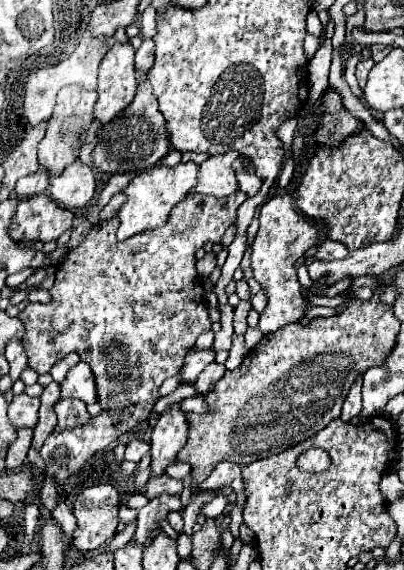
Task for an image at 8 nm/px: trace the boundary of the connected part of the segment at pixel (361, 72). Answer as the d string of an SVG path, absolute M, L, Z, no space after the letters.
M372 57L362 59L362 61L356 65L356 79L358 79L360 87L364 87L364 85L366 85L366 77L368 77L368 74L374 65L375 63Z

